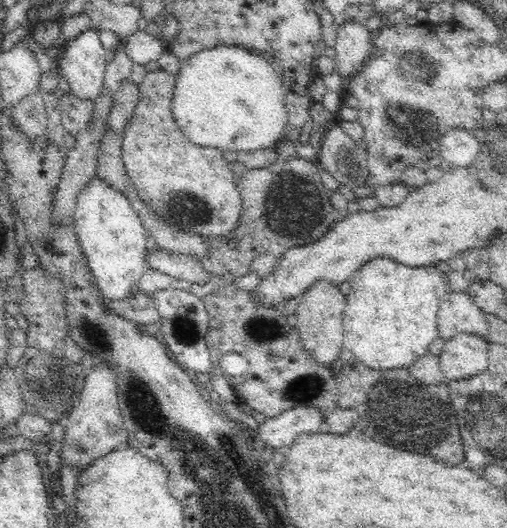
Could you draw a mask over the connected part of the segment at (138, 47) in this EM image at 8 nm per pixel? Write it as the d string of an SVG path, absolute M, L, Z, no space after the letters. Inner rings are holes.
M136 30L124 39L125 50L133 63L145 65L149 61L157 61L166 50L160 38L147 33L145 30Z

